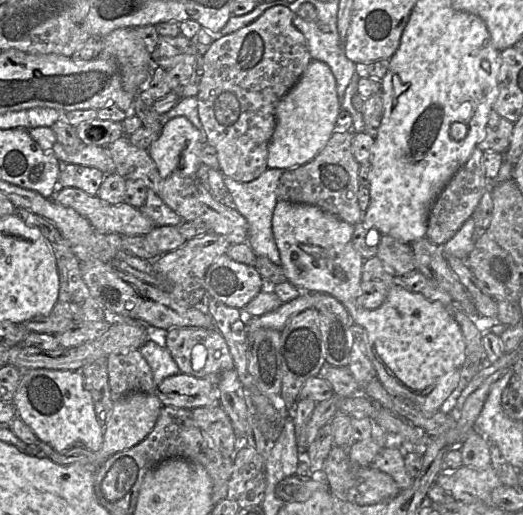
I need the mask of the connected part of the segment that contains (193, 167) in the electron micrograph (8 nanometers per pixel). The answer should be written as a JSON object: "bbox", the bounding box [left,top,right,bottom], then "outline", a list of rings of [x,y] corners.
{"bbox":[147,116,203,178],"outline":[[[178,116],[164,120],[160,134],[147,149],[162,178],[173,174],[195,177],[201,163],[199,151],[203,147],[202,133],[186,117]]]}

